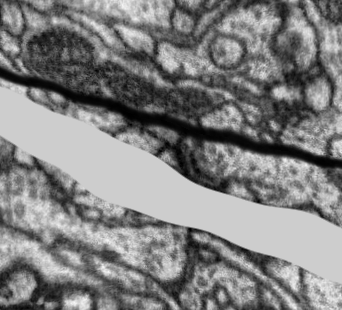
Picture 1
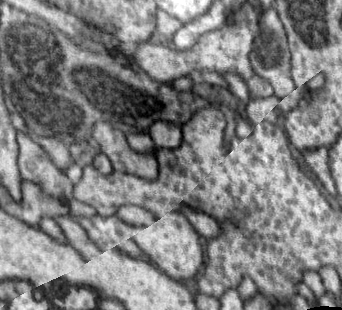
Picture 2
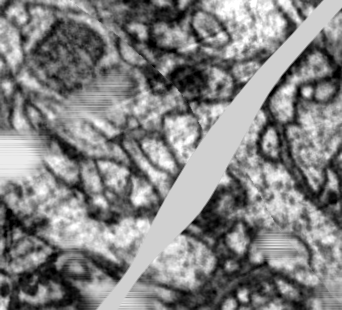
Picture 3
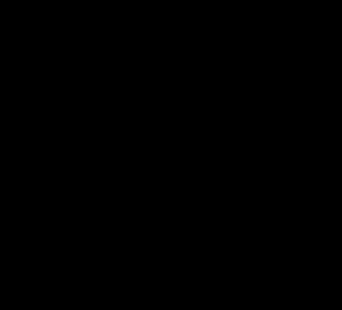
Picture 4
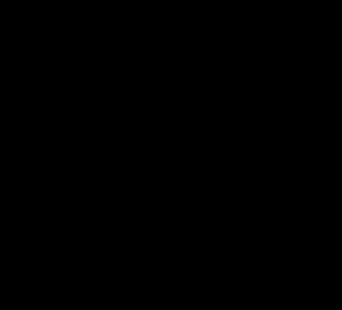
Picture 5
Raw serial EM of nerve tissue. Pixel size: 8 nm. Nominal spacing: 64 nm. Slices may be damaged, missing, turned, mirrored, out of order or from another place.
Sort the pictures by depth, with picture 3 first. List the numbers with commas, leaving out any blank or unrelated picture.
3, 1, 2

